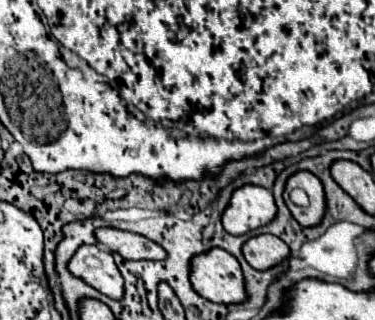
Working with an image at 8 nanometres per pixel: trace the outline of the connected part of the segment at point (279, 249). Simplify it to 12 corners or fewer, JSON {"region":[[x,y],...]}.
{"region":[[259,234],[241,248],[255,270],[267,270],[289,256],[289,246]]}

